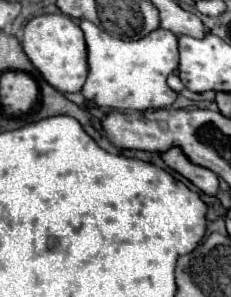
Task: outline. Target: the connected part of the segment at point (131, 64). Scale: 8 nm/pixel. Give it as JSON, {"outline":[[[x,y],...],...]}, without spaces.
{"outline":[[[82,20],[80,28],[86,38],[88,78],[82,94],[104,108],[148,110],[166,108],[176,100],[176,92],[168,88],[166,78],[178,68],[178,36],[170,30],[154,30],[140,40],[112,38],[96,24]]]}

